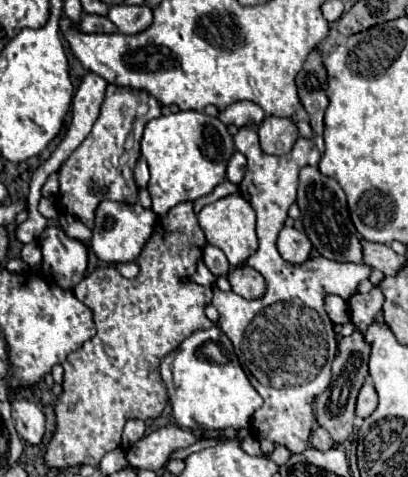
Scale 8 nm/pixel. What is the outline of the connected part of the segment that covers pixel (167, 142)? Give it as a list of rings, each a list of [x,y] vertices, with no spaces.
[[[179,111],[171,115],[161,115],[149,121],[143,133],[143,141],[141,141],[141,155],[147,159],[149,171],[151,171],[149,193],[153,199],[153,211],[161,217],[177,203],[193,201],[203,195],[209,195],[219,183],[225,181],[225,169],[233,153],[235,153],[233,137],[227,131],[227,125],[219,121],[219,117],[209,117],[201,111]]]

